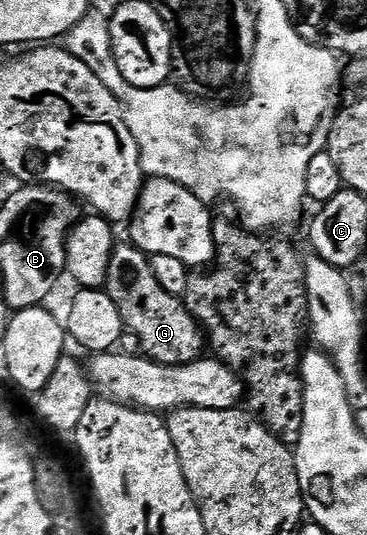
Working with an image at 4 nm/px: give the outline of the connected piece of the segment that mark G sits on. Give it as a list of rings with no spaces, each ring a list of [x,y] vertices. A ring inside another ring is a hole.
[[[118,243],[108,267],[105,291],[120,310],[123,326],[138,336],[143,354],[161,365],[187,365],[199,360],[208,342],[197,319],[184,308],[183,298],[168,295],[150,266],[150,257],[132,244]]]

